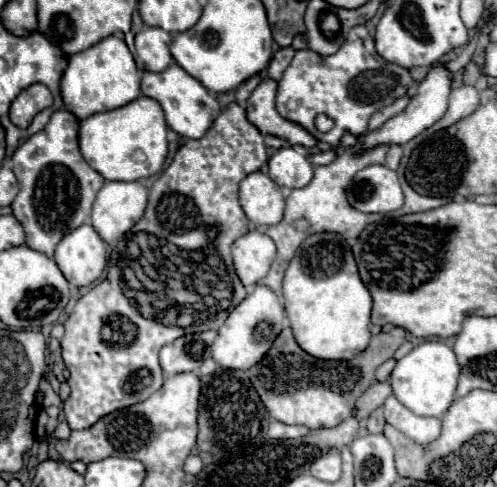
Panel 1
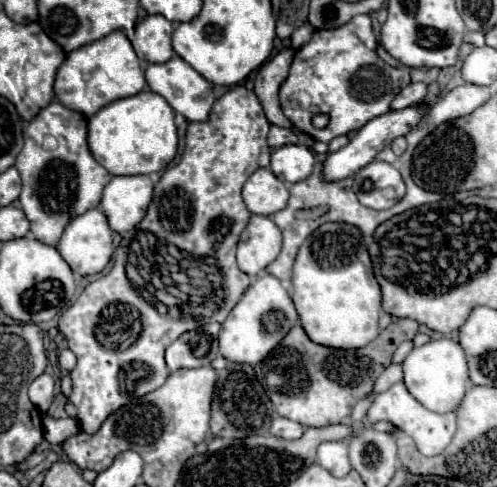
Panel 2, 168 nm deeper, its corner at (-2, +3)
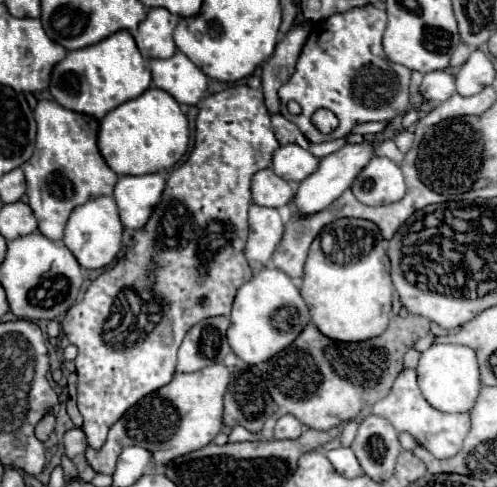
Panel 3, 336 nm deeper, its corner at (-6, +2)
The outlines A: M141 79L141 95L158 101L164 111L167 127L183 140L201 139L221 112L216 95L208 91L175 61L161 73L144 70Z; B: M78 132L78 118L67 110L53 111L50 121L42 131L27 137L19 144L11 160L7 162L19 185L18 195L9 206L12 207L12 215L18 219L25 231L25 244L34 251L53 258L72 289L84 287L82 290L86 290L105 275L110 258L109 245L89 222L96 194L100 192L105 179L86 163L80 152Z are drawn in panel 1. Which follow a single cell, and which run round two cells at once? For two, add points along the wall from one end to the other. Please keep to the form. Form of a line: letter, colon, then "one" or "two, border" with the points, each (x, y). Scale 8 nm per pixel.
A: one
B: two, border (88, 222), (84, 222), (69, 231), (55, 247), (53, 257)

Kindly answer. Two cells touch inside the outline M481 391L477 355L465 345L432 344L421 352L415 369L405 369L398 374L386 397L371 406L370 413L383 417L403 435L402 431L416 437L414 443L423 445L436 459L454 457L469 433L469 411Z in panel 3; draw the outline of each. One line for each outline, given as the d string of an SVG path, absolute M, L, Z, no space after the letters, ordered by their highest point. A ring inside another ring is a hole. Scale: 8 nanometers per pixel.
M434 343L421 352L415 371L420 392L434 409L454 414L469 412L474 407L481 391L481 380L477 355L470 347Z
M403 368L390 392L371 406L369 412L390 422L401 436L402 431L410 433L412 437L416 437L414 443L423 445L436 459L442 460L454 457L462 449L464 439L471 427L469 412L443 413L429 405L420 392L415 369Z

